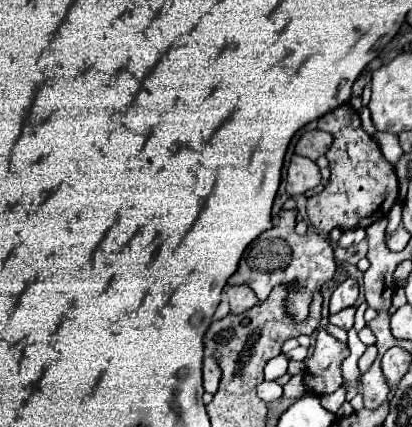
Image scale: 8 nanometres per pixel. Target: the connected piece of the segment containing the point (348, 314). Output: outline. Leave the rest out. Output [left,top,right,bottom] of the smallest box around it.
[329,307,355,331]

